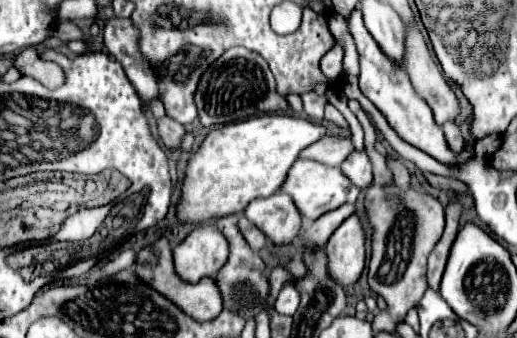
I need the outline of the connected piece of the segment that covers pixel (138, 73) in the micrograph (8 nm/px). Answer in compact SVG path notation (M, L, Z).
M106 19L104 21L104 43L116 61L124 67L130 83L136 87L144 111L150 109L150 101L158 99L158 83L150 61L142 55L138 47L138 29L134 21L128 19Z

